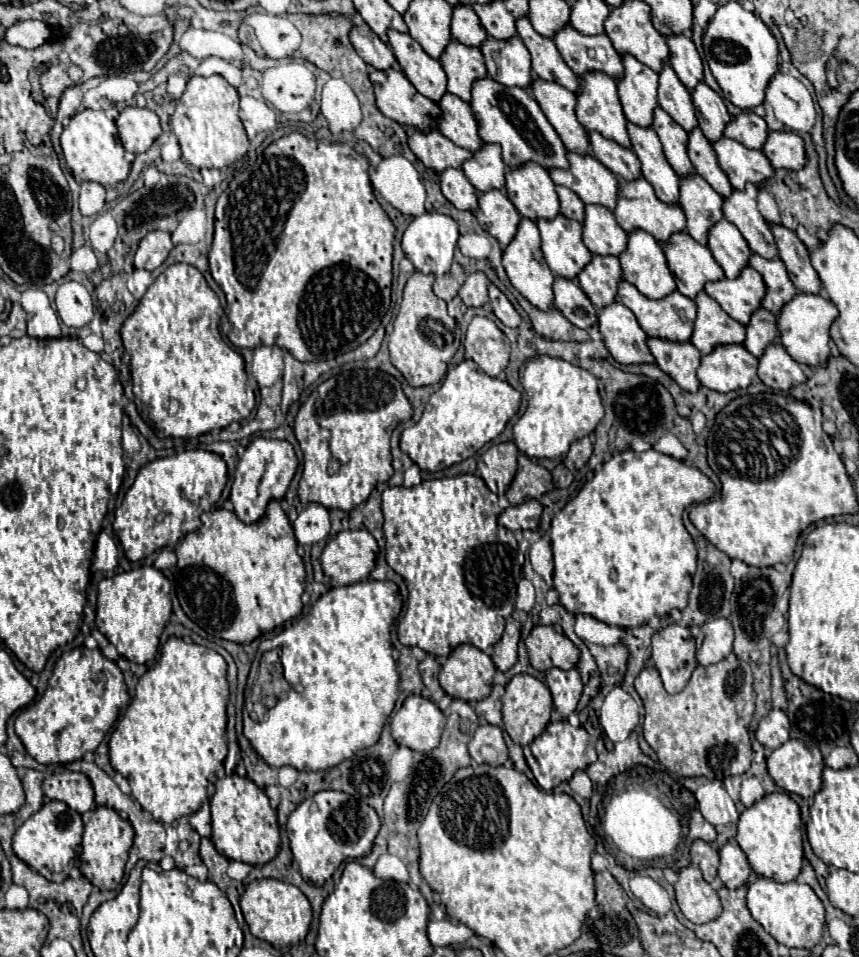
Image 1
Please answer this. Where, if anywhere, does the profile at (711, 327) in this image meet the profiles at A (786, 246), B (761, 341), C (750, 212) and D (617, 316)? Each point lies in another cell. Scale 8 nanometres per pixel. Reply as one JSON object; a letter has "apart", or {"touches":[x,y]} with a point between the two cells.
{"A":"apart","B":{"touches":[744,335]},"C":"apart","D":"apart"}

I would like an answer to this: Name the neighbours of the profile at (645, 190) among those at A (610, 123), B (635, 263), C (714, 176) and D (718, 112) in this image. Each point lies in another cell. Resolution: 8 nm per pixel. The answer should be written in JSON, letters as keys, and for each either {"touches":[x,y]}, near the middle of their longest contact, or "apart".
{"A":"apart","B":{"touches":[645,231]},"C":"apart","D":"apart"}

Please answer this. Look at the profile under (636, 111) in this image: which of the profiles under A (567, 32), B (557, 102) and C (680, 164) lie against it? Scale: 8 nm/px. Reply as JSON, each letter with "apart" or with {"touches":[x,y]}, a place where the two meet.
{"A":{"touches":[622,66]},"B":"apart","C":{"touches":[652,114]}}

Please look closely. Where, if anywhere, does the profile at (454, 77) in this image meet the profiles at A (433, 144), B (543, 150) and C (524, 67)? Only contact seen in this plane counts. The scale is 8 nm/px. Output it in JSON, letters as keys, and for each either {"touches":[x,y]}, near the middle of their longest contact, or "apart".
{"A":"apart","B":{"touches":[471,87]},"C":{"touches":[483,61]}}

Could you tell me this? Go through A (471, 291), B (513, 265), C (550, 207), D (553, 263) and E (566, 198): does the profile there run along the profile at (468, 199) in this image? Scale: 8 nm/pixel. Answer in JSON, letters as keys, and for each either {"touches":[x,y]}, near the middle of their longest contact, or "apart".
{"A":"apart","B":"apart","C":"apart","D":"apart","E":"apart"}

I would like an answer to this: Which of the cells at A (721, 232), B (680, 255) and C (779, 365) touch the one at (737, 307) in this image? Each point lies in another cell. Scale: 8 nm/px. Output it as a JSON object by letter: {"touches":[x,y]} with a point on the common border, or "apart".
{"A":{"touches":[738,275]},"B":{"touches":[712,281]},"C":"apart"}

